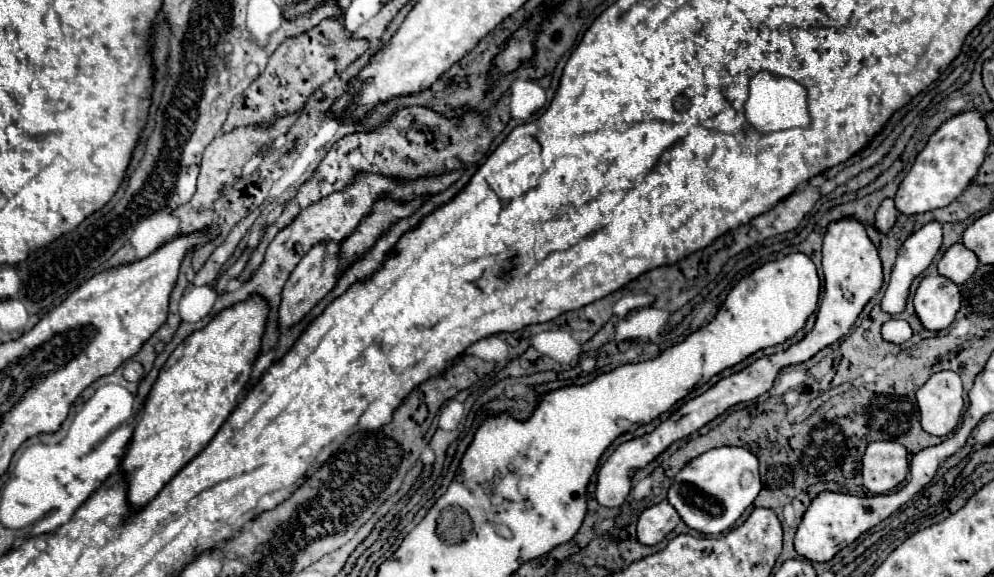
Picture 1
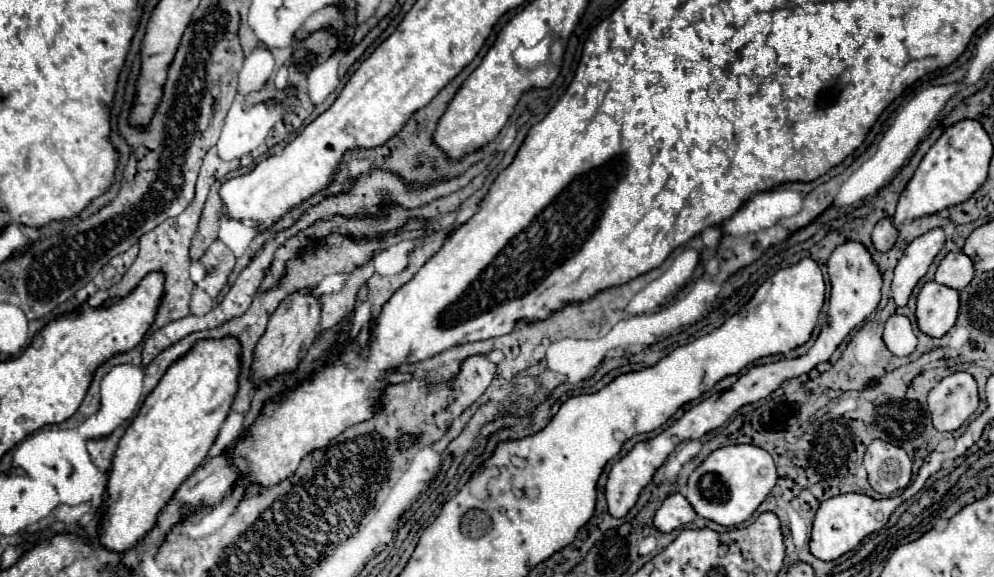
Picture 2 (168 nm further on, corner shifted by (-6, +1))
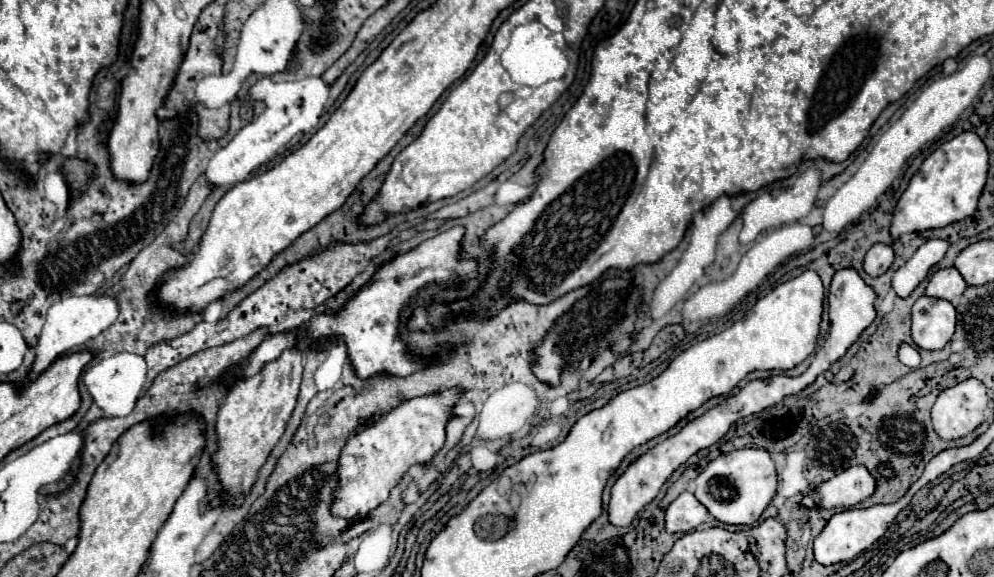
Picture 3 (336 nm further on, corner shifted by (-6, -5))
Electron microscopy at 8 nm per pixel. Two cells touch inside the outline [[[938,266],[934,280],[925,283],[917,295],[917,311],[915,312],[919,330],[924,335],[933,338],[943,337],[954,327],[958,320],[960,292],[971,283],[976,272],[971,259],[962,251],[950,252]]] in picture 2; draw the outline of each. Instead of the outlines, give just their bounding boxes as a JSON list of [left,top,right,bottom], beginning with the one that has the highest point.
[[934,251,976,292],[917,283,960,338]]

